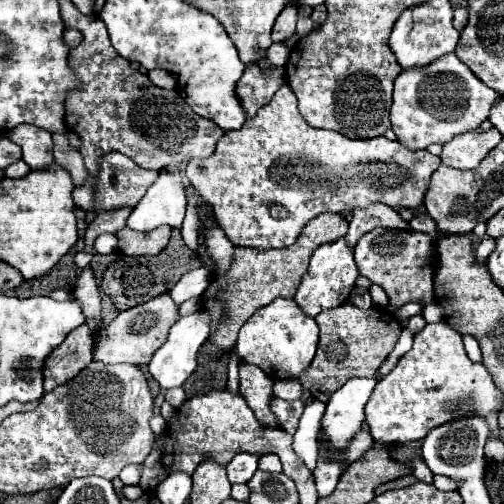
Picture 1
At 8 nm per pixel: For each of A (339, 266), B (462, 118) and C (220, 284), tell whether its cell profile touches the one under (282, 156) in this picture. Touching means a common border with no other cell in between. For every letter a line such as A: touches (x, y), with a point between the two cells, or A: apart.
A: apart
B: touches (408, 148)
C: touches (294, 242)

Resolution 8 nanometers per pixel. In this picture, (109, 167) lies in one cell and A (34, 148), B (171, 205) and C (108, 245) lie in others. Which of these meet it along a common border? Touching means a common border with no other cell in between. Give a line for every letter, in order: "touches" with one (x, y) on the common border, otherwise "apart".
A: apart
B: touches (145, 191)
C: apart

